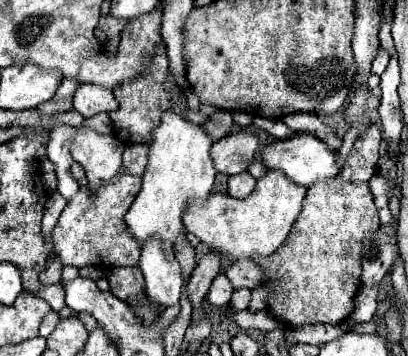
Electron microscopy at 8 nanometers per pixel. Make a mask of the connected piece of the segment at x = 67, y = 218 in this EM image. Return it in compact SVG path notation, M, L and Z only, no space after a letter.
M118 172L116 178L106 184L100 192L80 188L78 194L66 204L64 212L54 226L52 238L56 256L68 266L136 266L140 258L140 242L128 232L124 224L124 214L140 192L142 178L126 172Z

